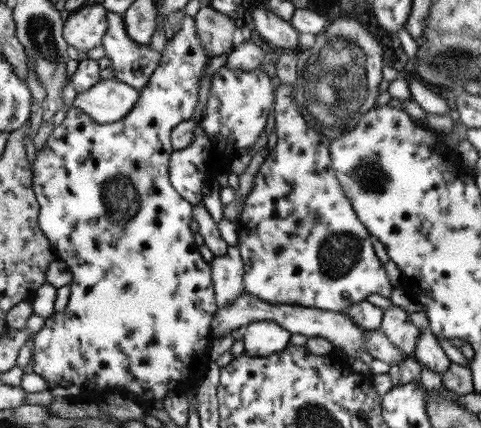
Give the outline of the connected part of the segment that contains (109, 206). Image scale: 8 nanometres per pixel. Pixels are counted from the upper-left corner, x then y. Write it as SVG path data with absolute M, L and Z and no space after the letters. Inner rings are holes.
M187 16L181 22L180 31L168 41L162 59L157 70L151 77L149 84L140 91L140 99L135 108L123 120L114 123L101 123L93 120L89 114L74 105L69 108L63 122L57 126L48 138L47 144L37 152L37 159L33 163L34 191L42 206L40 212L40 227L46 233L47 238L54 245L54 250L59 259L65 261L74 274L72 293L68 307L63 312L56 312L51 318L46 319L45 326L33 336L34 343L34 372L41 374L47 382L48 390L55 400L64 399L76 401L83 394L95 397L102 395L111 386L125 386L125 390L139 394L144 403L155 399L167 399L167 392L179 386L179 382L185 382L193 372L199 368L205 368L210 359L210 345L214 337L214 319L218 314L218 299L210 262L199 252L199 246L195 244L195 234L191 230L191 222L194 218L195 204L187 200L170 181L170 160L176 152L172 141L172 132L178 124L192 118L199 104L200 82L204 70L208 65L210 56L204 49L201 39L197 34L195 17Z

